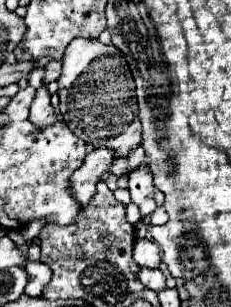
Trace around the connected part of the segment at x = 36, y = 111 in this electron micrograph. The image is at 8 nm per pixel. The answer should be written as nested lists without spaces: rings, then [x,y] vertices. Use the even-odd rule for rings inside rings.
[[[45,85],[39,87],[37,93],[35,93],[35,99],[33,99],[33,103],[31,103],[31,115],[29,115],[29,121],[31,121],[33,125],[47,127],[47,125],[53,125],[53,123],[57,121],[55,111],[53,111],[53,107],[49,105],[49,99],[51,99],[51,95],[49,95],[47,87],[45,87]]]

